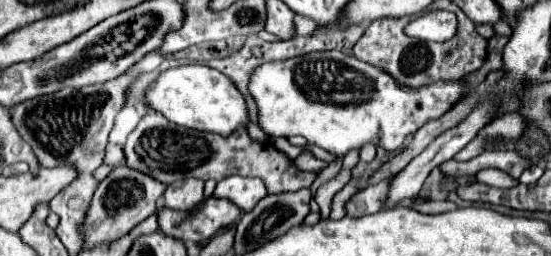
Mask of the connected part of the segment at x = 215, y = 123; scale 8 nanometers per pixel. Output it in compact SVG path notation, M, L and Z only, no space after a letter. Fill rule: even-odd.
M199 63L179 65L163 71L145 91L145 105L179 127L215 131L221 135L233 133L233 129L245 125L247 119L245 99L229 81L229 77Z

